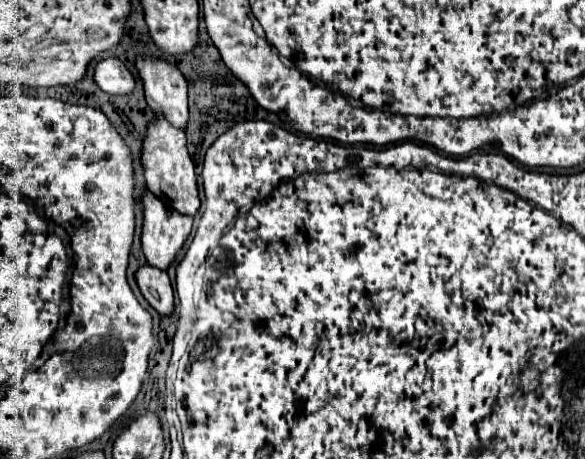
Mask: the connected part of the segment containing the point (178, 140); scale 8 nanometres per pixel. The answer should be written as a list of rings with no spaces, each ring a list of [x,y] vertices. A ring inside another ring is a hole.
[[[153,120],[147,130],[147,138],[143,142],[143,156],[141,162],[145,166],[145,180],[151,194],[155,194],[159,200],[163,200],[173,210],[195,216],[199,212],[201,200],[197,192],[197,178],[195,178],[195,166],[189,158],[187,146],[185,146],[185,132],[173,128],[167,120]]]

